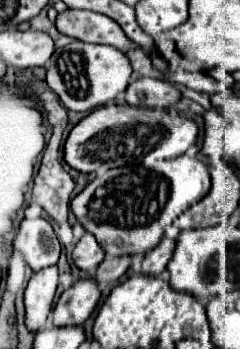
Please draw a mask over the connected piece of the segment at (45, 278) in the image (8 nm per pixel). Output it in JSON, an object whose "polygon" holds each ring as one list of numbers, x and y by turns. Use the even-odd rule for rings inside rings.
{"polygon":[[57,266,43,268,31,276,27,290,25,290,29,330,39,332,45,326,47,316,51,314,51,304,53,304,55,290,57,290,57,278,59,278]]}

